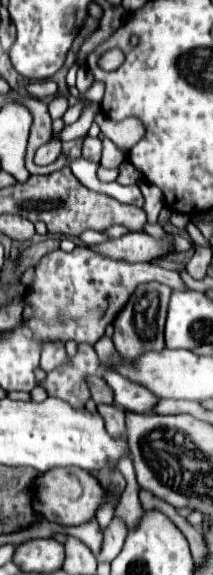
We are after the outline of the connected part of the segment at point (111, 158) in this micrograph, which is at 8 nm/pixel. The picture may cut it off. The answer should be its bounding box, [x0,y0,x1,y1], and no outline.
[102,139,124,169]

